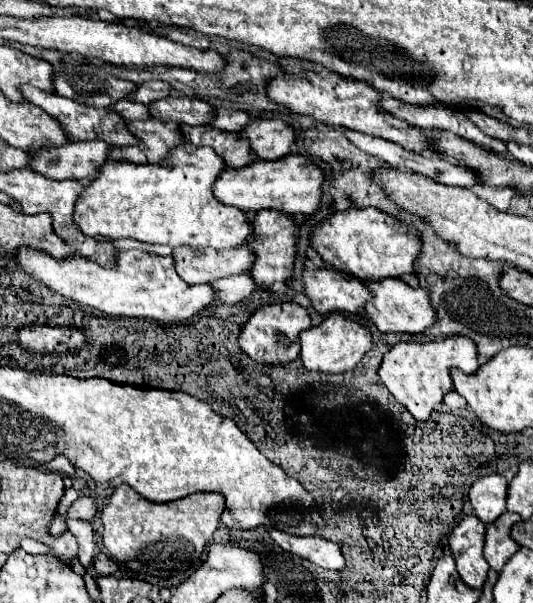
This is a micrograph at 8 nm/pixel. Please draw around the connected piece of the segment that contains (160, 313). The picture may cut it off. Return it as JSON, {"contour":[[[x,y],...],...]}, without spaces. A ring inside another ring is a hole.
{"contour":[[[21,250],[17,256],[19,266],[23,266],[33,278],[43,282],[47,288],[77,300],[83,306],[91,306],[109,316],[125,318],[147,318],[159,324],[179,324],[191,320],[195,314],[207,310],[215,304],[215,292],[211,284],[191,286],[179,278],[175,270],[175,260],[171,256],[155,256],[143,250],[125,250],[119,254],[115,268],[107,270],[95,262],[81,256],[55,260],[37,250]]]}

